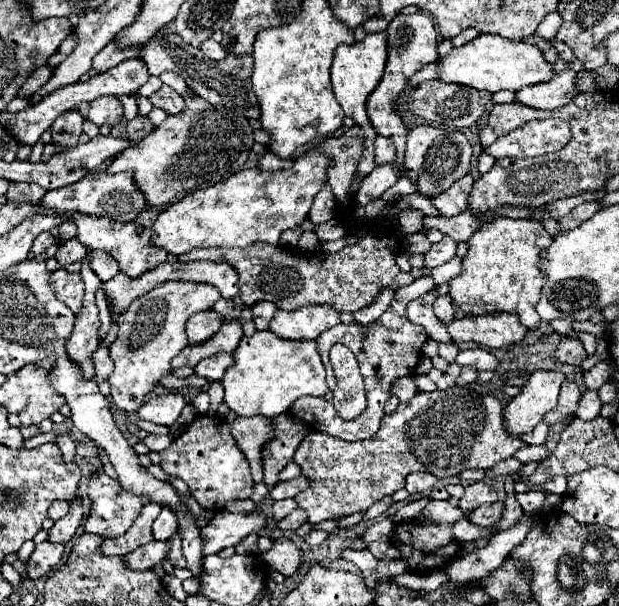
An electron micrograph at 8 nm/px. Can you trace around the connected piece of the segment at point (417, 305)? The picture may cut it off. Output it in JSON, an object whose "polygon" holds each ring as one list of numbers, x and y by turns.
{"polygon":[[431,292,431,294,425,294,423,298,411,300,409,306,407,306,407,316,409,316,411,322,423,326,433,340,445,342,445,326,433,314,435,298,437,298,435,292]]}

